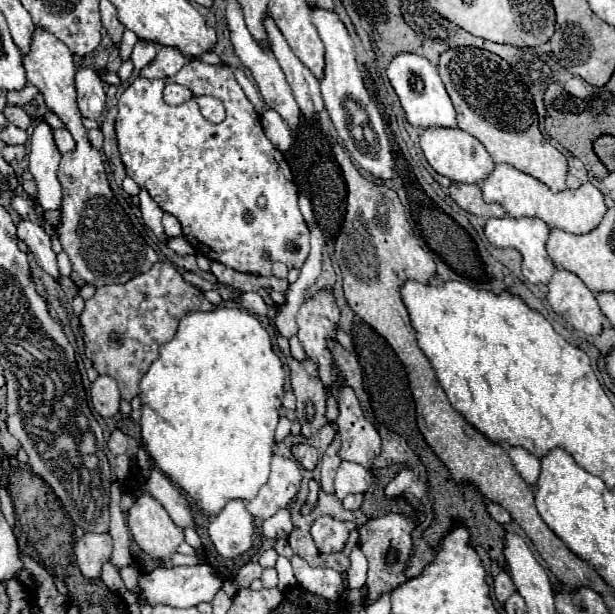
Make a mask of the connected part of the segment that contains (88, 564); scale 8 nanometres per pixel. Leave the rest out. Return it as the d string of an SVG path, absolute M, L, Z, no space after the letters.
M84 533L74 545L74 555L82 575L98 579L102 565L112 555L112 537L108 533Z

